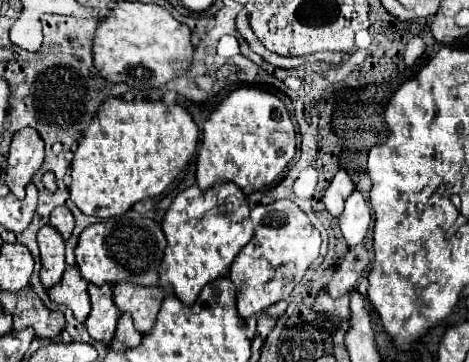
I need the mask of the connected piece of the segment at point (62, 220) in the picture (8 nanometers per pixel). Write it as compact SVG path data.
M57 206L57 208L51 212L51 216L49 216L49 224L55 226L55 228L61 232L61 236L67 240L67 238L71 236L71 230L73 230L73 226L75 226L75 220L73 220L73 214L69 212L69 208Z

